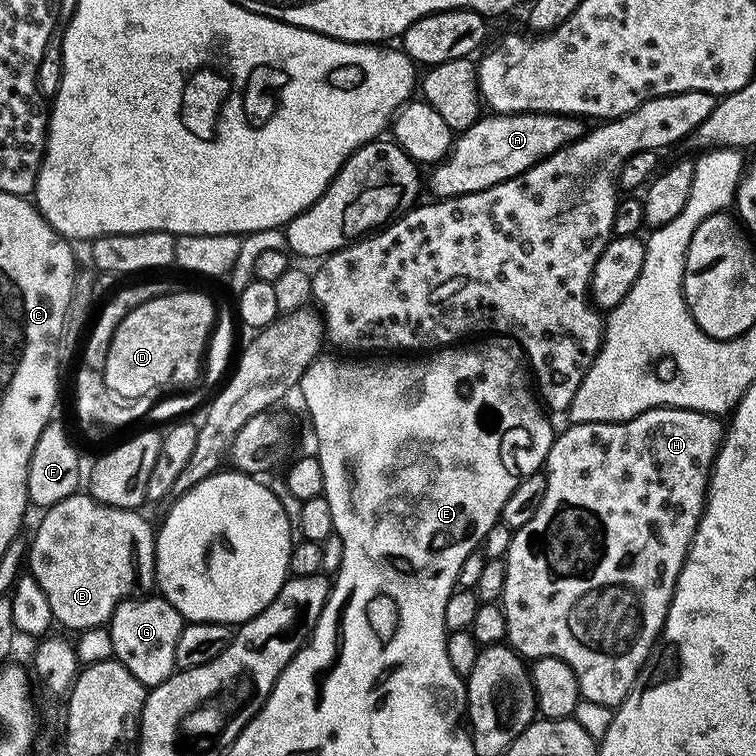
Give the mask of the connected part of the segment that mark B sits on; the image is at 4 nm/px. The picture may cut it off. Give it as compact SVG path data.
M76 491L73 496L62 498L54 506L43 509L40 525L30 536L27 551L27 571L42 586L46 602L50 602L52 619L64 628L73 628L79 634L87 628L107 625L120 601L136 594L144 594L156 583L156 538L154 528L144 516L131 508L115 508L98 502L90 494Z

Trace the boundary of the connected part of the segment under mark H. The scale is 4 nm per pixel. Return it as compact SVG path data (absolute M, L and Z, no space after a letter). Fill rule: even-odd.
M652 408L649 412L643 412L633 418L633 420L601 420L599 424L573 424L567 425L568 429L564 433L557 435L552 441L548 458L546 461L546 494L542 498L542 502L538 506L538 510L534 514L534 518L530 518L530 522L526 522L526 526L515 529L512 534L512 541L508 547L508 554L504 560L504 569L506 570L506 582L504 583L504 595L502 597L502 607L504 617L506 618L506 637L507 643L513 652L519 652L521 657L527 658L529 661L541 660L542 658L558 658L562 662L566 662L566 666L570 666L574 670L574 674L578 678L578 686L580 687L580 695L583 699L590 702L598 702L598 706L606 706L610 709L617 709L627 696L632 693L632 689L636 687L641 679L640 671L644 668L644 663L648 660L648 655L652 652L656 640L661 639L664 630L664 620L668 617L668 608L672 605L672 595L676 589L678 582L678 574L684 565L684 559L688 556L688 548L692 545L692 539L696 533L696 528L700 525L700 516L704 513L704 501L708 495L708 478L712 475L712 466L716 463L716 456L720 453L720 446L726 431L725 425L719 424L717 417L710 412L699 412L698 410L690 410L689 408Z

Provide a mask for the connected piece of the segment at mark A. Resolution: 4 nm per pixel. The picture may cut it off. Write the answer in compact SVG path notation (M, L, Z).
M521 112L519 114L488 114L474 122L455 137L452 151L431 169L433 197L447 198L450 196L465 196L471 192L481 192L490 186L498 186L515 176L521 176L530 170L539 160L545 160L560 148L573 144L586 131L583 119L575 116L557 116L555 114L537 114Z

